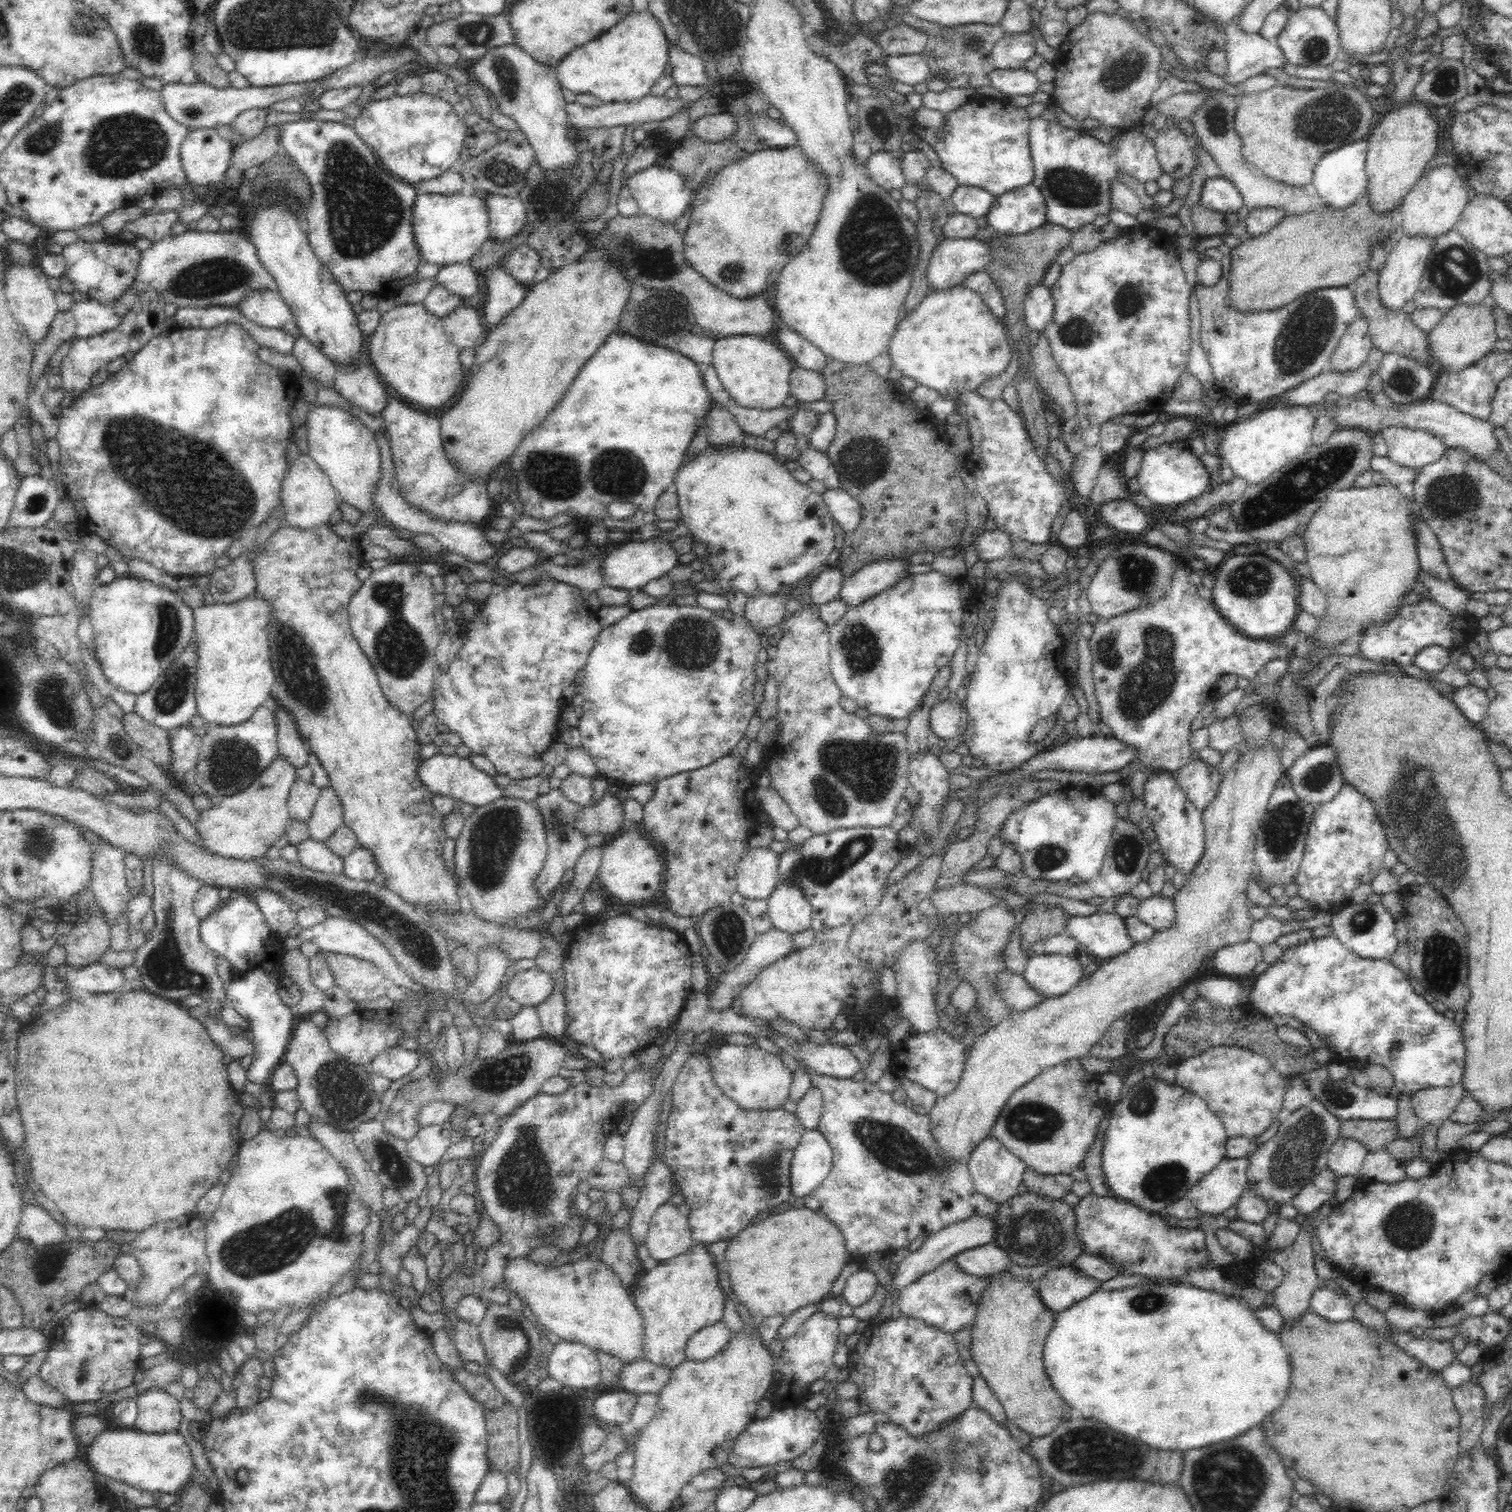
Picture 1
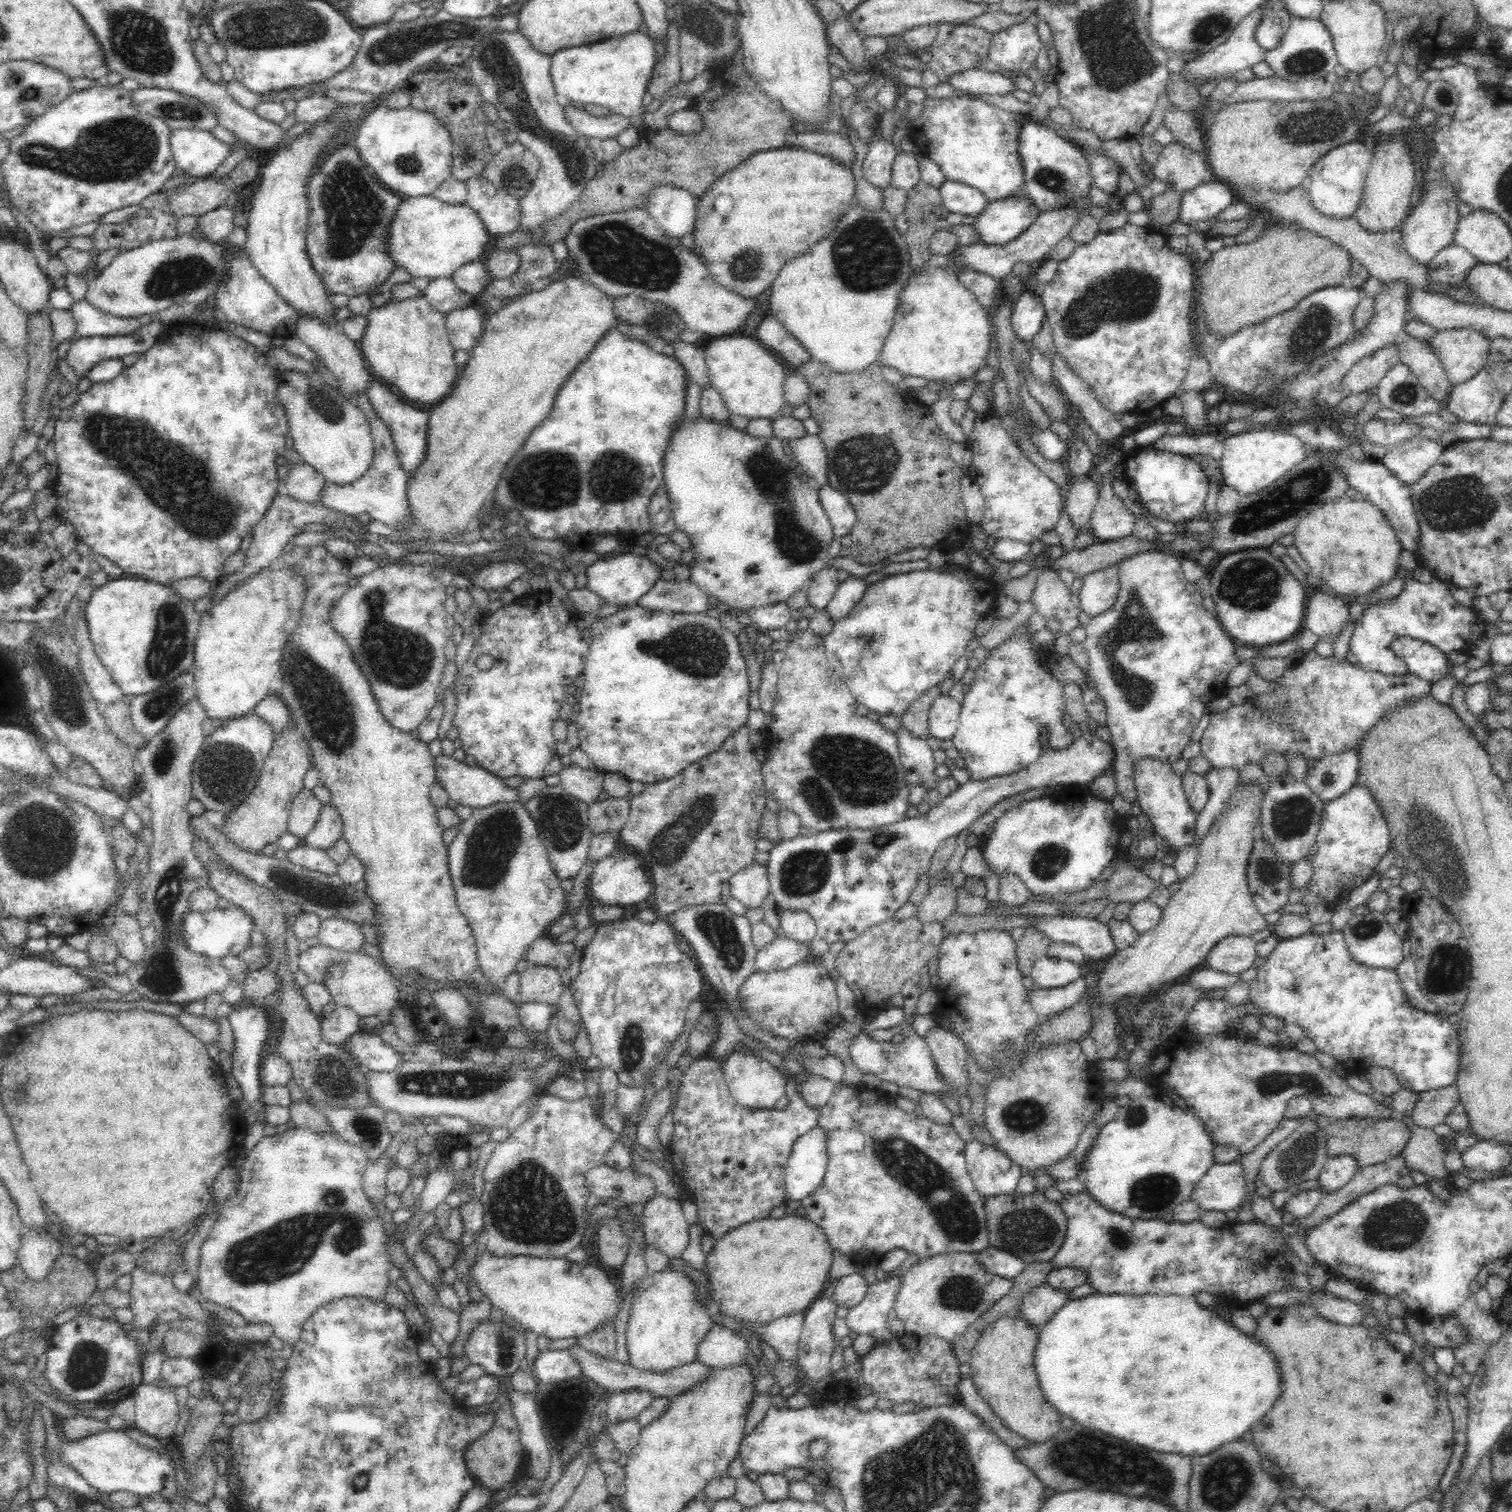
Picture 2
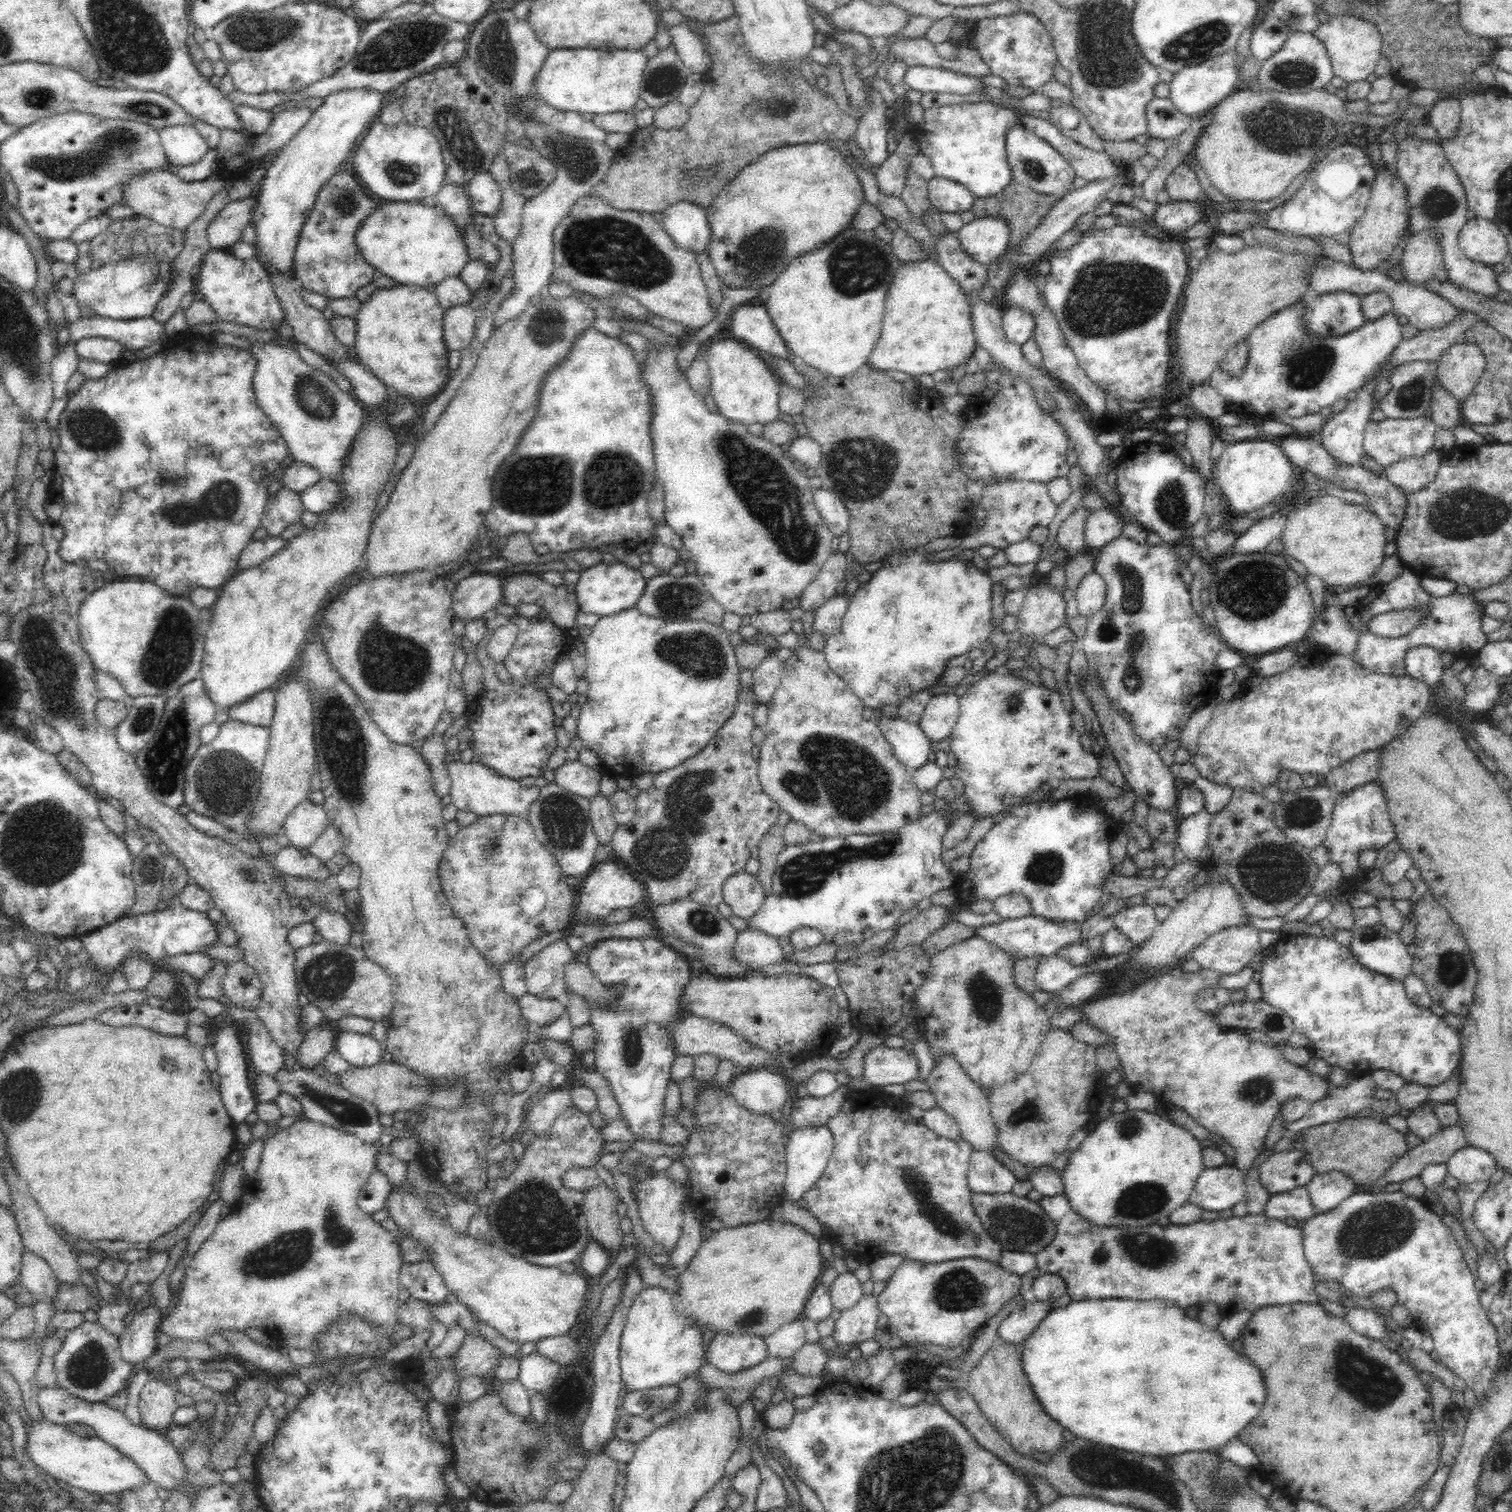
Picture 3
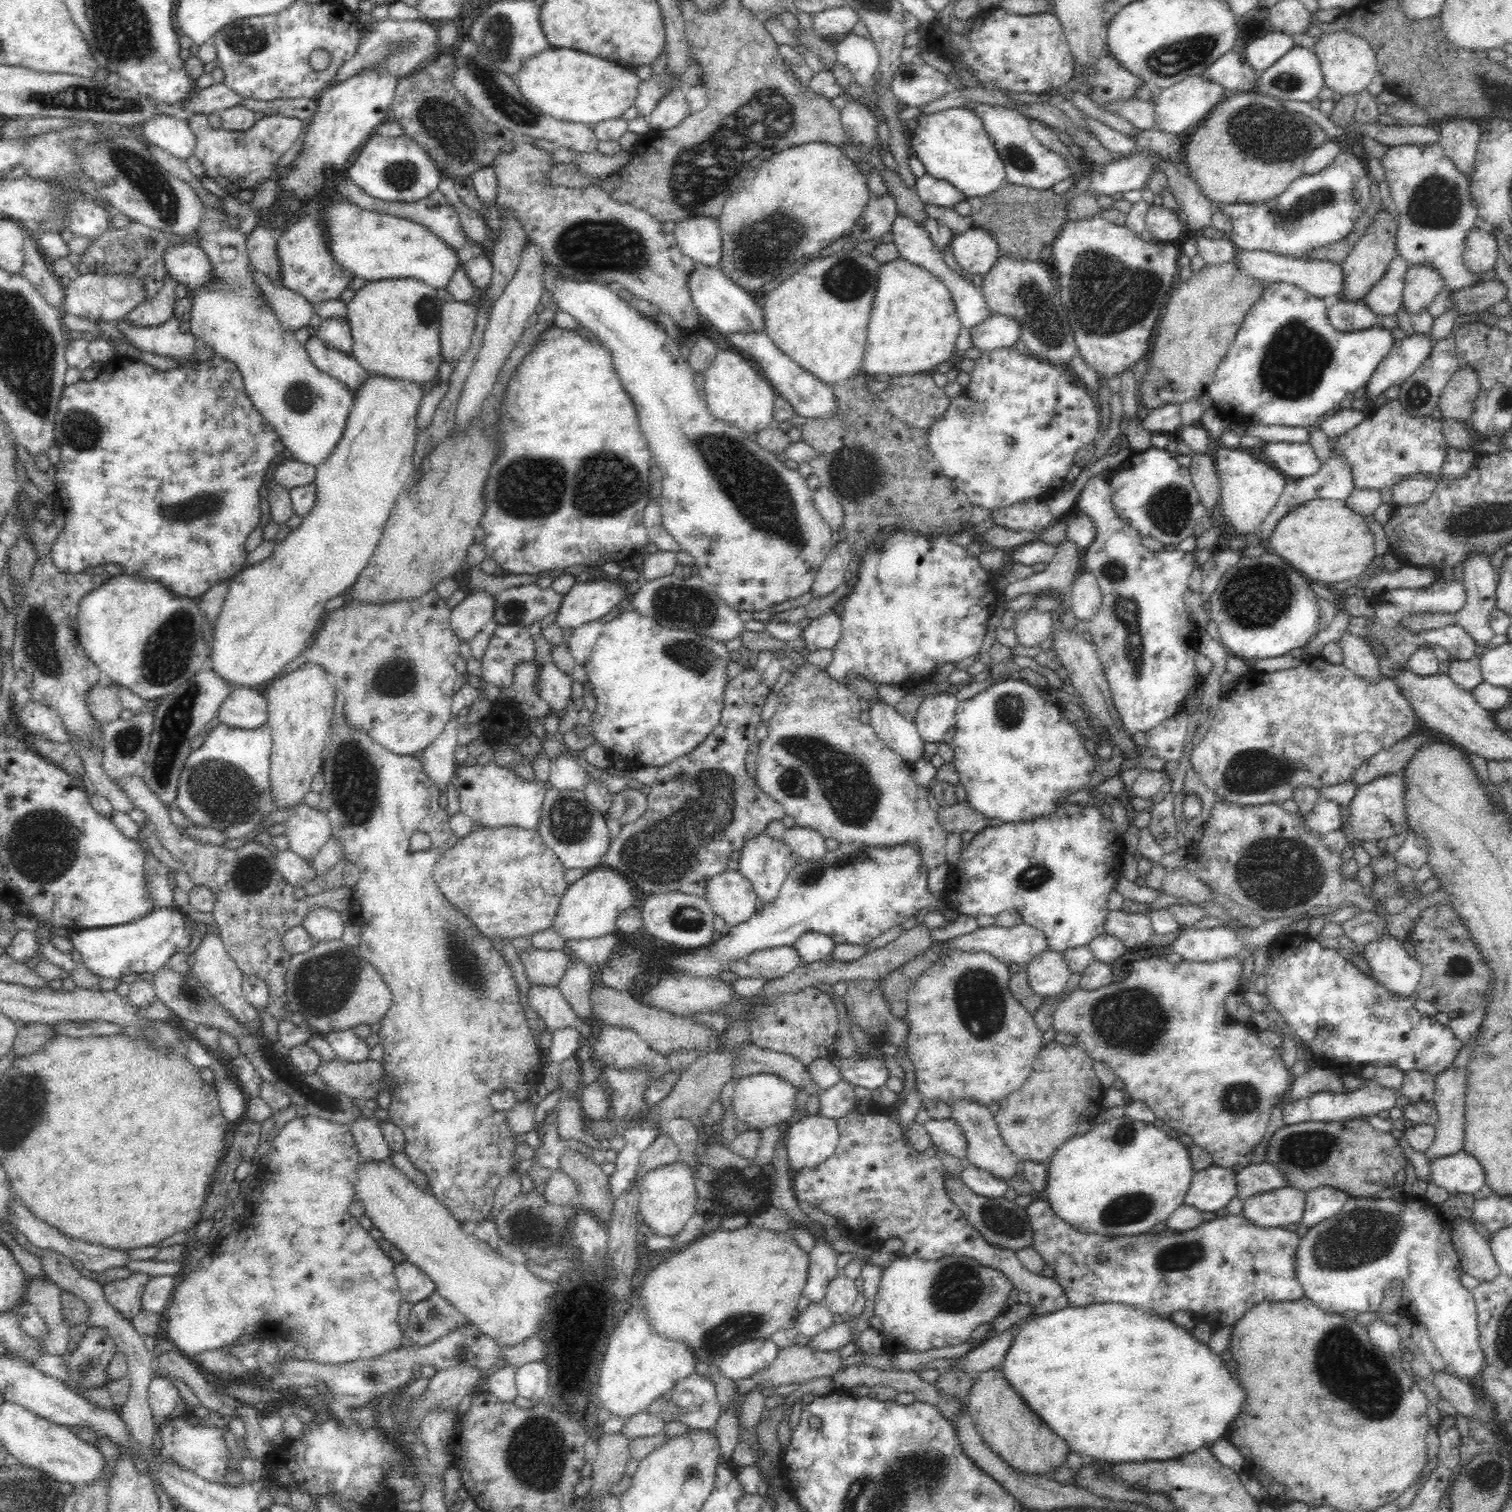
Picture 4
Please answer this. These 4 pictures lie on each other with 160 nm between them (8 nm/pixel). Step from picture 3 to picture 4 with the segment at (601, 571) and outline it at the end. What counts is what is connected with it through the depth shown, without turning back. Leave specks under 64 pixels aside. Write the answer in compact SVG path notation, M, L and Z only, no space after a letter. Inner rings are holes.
M608 580L578 581L563 595L554 624L562 629L576 630L592 620L608 614L616 604L628 597L628 590Z

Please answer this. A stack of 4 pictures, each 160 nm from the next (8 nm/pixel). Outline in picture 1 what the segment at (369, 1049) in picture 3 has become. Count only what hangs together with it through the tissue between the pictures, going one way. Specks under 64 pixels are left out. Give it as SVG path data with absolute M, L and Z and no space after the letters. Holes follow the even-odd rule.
M401 1047L388 1048L371 1061L372 1070L391 1081L407 1076L418 1067L420 1058L416 1051Z

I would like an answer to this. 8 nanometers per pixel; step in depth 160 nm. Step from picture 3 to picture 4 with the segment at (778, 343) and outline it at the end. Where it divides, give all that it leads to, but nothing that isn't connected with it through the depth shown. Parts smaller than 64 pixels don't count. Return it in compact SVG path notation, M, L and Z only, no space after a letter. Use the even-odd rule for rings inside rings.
M697 264L688 272L688 292L699 316L708 320L712 330L722 334L730 332L760 332L765 330L763 309L756 304L752 293L728 278L719 265L706 266Z

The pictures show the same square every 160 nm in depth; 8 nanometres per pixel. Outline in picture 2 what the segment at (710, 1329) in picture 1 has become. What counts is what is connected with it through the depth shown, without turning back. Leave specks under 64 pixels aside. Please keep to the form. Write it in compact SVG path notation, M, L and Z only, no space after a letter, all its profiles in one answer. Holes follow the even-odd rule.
M714 1324L697 1348L697 1360L712 1369L727 1369L730 1367L744 1366L746 1359L752 1352L749 1346L748 1341L744 1339L740 1332L731 1330L730 1327L727 1328L726 1326Z

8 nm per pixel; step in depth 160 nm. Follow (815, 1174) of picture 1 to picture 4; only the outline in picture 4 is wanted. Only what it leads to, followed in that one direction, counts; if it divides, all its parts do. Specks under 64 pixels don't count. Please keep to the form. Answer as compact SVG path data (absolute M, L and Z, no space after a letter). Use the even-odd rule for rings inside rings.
M806 1115L788 1130L787 1158L789 1168L813 1169L826 1160L839 1143L838 1120L822 1116Z

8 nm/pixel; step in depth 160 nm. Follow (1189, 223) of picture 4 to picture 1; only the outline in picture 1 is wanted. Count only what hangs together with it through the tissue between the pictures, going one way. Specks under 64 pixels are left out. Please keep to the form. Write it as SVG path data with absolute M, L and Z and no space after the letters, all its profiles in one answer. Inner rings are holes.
M1171 122L1167 129L1157 131L1154 143L1155 149L1157 150L1157 160L1164 173L1170 175L1174 179L1174 182L1182 180L1184 177L1191 178L1193 171L1198 168L1196 166L1197 157L1192 149L1193 144L1189 142L1188 138L1180 129L1173 127Z

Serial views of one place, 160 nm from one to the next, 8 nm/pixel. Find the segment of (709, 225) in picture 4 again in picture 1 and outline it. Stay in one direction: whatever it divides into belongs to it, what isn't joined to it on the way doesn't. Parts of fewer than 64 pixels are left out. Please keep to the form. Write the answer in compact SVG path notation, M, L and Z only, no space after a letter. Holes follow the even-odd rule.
M651 165L632 175L628 184L632 196L637 200L638 212L664 224L674 225L693 202L694 192L686 187L676 171L668 167Z

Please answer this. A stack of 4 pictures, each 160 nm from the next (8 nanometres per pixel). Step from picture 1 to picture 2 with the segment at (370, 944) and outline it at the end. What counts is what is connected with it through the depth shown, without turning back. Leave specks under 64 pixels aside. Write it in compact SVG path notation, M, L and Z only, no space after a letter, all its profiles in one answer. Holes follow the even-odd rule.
M336 917L323 919L317 937L323 945L348 952L358 951L365 941L357 923Z

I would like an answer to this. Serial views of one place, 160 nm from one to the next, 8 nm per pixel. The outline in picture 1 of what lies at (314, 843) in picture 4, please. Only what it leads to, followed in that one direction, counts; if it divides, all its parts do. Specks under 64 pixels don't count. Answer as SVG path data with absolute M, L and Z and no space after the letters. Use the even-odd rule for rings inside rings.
M298 777L289 792L287 807L291 819L304 823L311 817L317 798L321 793L314 784L304 782Z

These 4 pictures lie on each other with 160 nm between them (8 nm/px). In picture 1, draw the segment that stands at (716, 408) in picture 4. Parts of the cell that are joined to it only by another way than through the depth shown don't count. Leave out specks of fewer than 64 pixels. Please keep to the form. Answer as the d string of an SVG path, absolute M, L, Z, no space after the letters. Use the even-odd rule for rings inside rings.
M726 336L715 338L712 366L730 399L740 407L770 410L782 407L788 398L788 378L795 364L776 342L756 336Z

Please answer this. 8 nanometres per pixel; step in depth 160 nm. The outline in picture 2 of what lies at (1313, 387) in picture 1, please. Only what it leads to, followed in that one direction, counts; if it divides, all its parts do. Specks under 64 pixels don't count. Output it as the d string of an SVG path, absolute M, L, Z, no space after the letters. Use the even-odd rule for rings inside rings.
M1392 343L1378 349L1373 355L1359 360L1343 376L1341 388L1348 388L1352 393L1359 393L1376 389L1386 372L1401 362L1399 343Z

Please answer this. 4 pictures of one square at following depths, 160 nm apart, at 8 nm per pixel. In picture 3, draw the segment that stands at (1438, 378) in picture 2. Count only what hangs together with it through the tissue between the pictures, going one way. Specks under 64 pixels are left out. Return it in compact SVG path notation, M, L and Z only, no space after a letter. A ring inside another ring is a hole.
M1436 385L1432 396L1430 417L1436 423L1437 429L1447 429L1453 432L1454 427L1465 424L1461 416L1461 404L1454 400L1448 391Z

